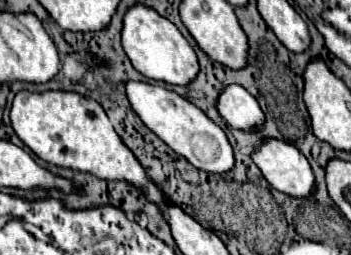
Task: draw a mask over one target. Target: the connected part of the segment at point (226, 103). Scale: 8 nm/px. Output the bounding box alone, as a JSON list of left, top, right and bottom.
[217,85,263,129]

